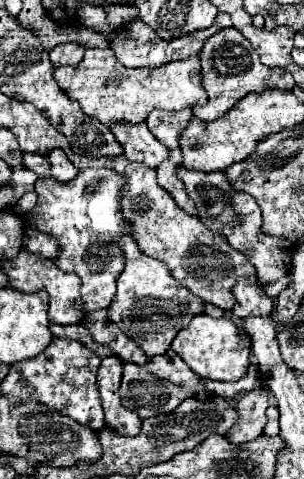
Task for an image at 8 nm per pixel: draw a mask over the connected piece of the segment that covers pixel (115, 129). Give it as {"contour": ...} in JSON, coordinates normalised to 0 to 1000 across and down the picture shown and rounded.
{"contour":[[[372,257],[359,269],[398,299],[405,324],[424,336],[464,336],[484,349],[510,353],[556,324],[549,307],[510,290],[477,257]]]}

